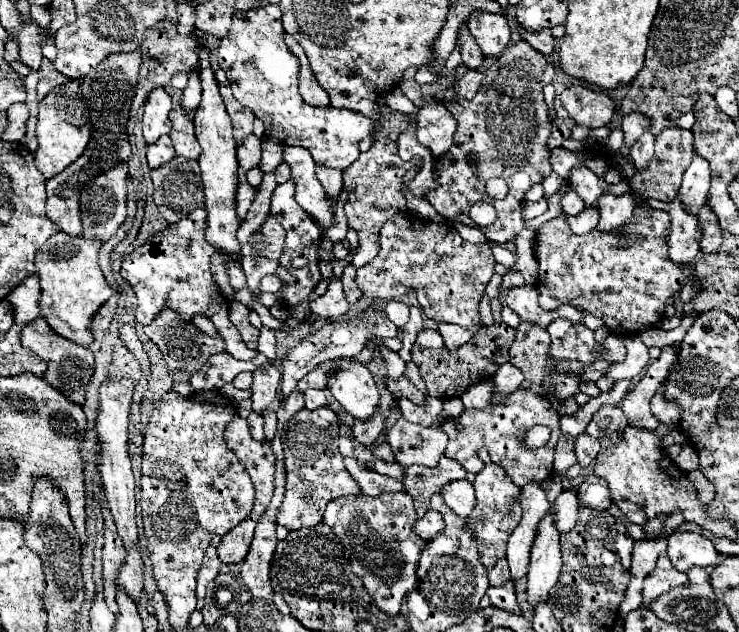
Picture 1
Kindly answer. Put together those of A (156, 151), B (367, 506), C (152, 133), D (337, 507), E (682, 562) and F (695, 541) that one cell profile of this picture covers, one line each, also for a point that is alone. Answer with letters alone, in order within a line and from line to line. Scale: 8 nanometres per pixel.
A
B D
C
E F

